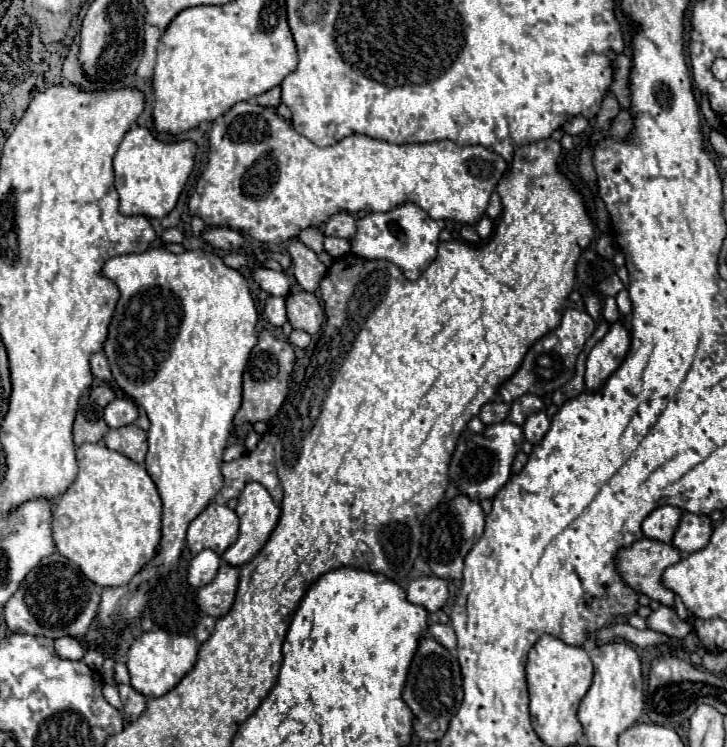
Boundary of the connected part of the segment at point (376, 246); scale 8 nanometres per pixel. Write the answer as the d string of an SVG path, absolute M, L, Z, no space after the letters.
M403 204L389 212L371 212L357 220L357 234L349 240L351 250L365 258L365 260L393 260L397 264L407 280L417 280L421 272L435 260L437 256L437 244L439 244L439 232L443 230L443 220L429 218L417 204Z

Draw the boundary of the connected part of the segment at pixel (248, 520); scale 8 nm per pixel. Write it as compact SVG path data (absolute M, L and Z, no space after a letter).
M249 482L249 484L243 488L241 496L239 496L239 504L237 504L237 510L235 510L235 512L237 512L239 522L241 522L241 524L239 524L239 538L237 538L235 544L231 544L231 546L225 550L223 560L225 560L227 564L231 564L231 566L243 566L243 564L247 564L247 562L263 548L263 544L267 542L271 530L275 528L275 524L277 524L277 520L279 520L281 510L275 506L273 498L269 496L269 492L267 492L259 482Z

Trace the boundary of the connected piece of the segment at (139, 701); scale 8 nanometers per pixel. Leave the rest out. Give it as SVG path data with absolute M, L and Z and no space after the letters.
M119 684L119 696L123 702L123 714L127 716L127 720L137 720L143 712L145 712L145 704L147 698L139 692L135 692L129 684Z

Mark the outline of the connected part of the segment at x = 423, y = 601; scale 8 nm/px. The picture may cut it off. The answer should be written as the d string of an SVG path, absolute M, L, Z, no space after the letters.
M423 576L409 582L405 596L411 604L423 606L427 612L435 612L441 610L441 606L447 602L449 582L437 576Z

